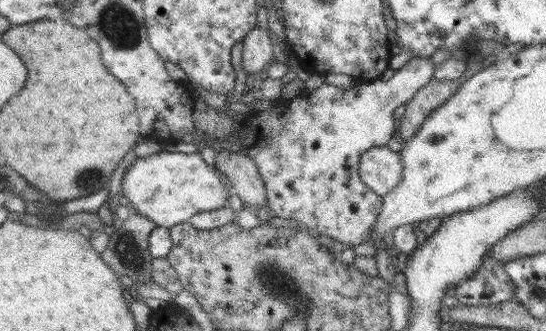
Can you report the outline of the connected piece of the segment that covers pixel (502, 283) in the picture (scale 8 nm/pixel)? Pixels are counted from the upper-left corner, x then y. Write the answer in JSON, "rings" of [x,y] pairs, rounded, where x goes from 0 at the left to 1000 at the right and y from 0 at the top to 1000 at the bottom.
{"rings":[[[892,776],[875,819],[837,864],[833,900],[842,924],[899,924],[943,897],[943,864],[921,816],[923,798]]]}

